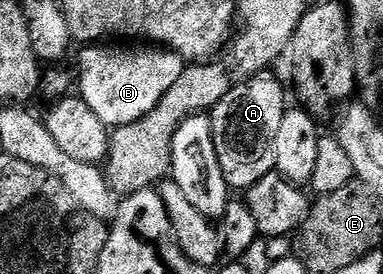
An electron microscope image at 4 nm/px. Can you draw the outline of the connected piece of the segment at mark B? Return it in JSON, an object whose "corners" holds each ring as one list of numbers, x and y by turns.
{"corners":[[87,45,80,51,83,52,79,55,79,75,77,71,78,94,108,129,124,127,145,118,162,101,165,93,173,89,185,66,178,53,159,45]]}

